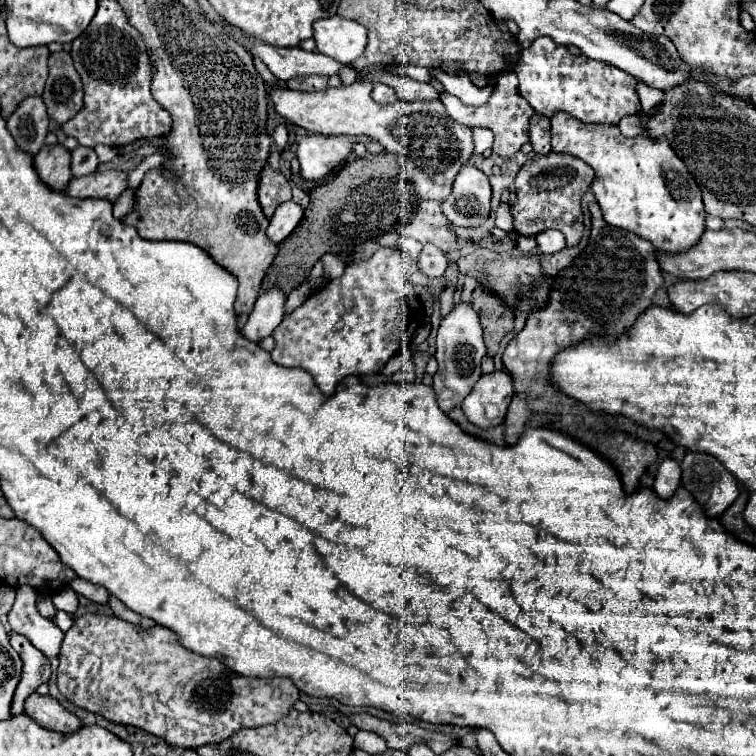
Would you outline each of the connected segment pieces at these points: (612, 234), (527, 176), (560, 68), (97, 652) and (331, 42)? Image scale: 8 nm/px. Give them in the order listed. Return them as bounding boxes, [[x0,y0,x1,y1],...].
[[502,202,662,494],[512,152,594,248],[514,38,642,126],[58,614,300,748],[314,16,368,64]]

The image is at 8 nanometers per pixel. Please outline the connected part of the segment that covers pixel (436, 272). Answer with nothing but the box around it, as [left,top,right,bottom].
[418,244,448,276]

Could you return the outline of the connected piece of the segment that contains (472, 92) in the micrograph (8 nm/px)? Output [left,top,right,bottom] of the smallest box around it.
[430,70,492,106]

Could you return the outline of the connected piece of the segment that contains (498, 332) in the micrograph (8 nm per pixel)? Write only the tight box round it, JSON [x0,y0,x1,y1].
[470,288,514,350]

